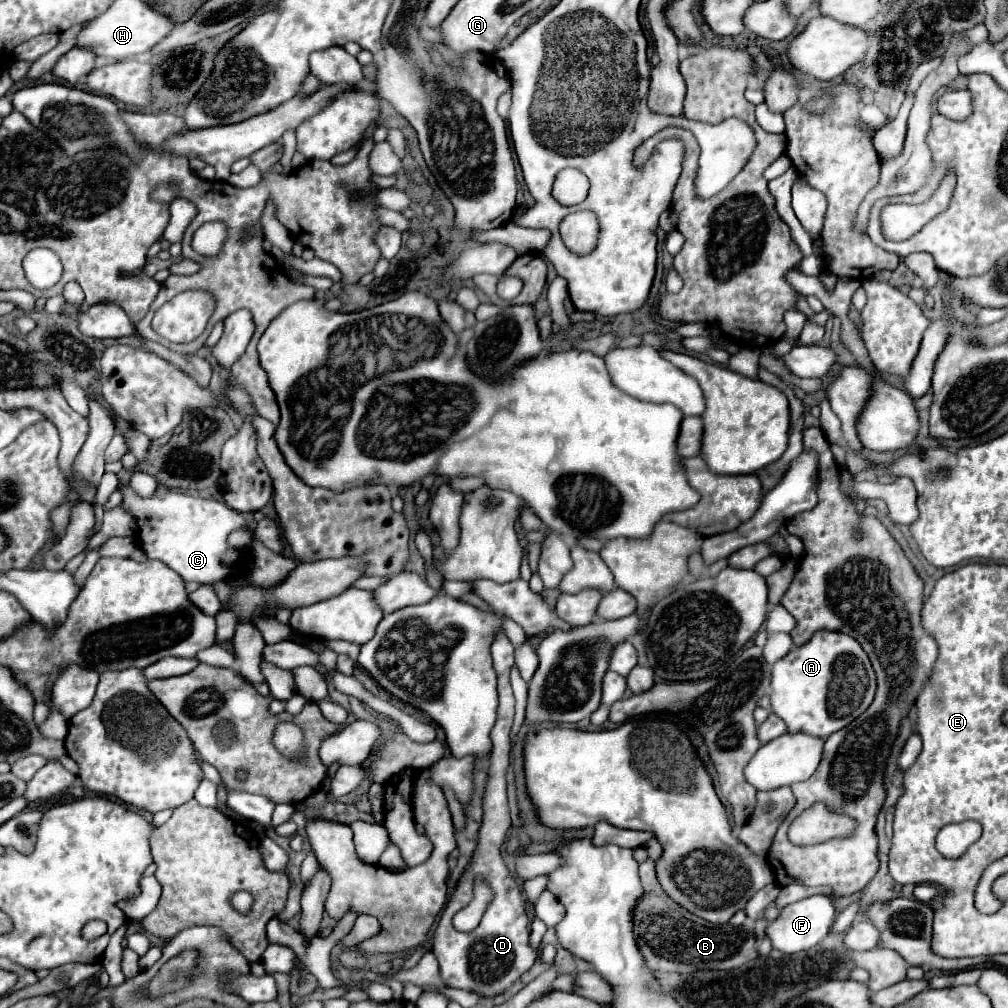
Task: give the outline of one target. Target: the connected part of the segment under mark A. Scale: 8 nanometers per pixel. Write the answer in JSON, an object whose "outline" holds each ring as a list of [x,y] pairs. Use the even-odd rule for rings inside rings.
{"outline":[[[815,632],[815,636],[807,644],[793,648],[785,658],[781,658],[773,666],[771,710],[787,724],[789,734],[805,732],[809,736],[827,738],[833,732],[851,724],[857,716],[861,716],[871,706],[875,692],[877,692],[875,672],[859,642],[841,632]]]}

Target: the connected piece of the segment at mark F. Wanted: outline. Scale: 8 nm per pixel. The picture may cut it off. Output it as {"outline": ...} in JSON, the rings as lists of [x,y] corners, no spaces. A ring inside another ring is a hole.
{"outline":[[[817,894],[817,896],[809,896],[809,898],[803,898],[795,904],[785,906],[781,910],[779,918],[767,924],[765,934],[771,940],[775,950],[779,950],[783,954],[795,954],[795,952],[807,950],[807,948],[815,946],[819,940],[823,940],[829,934],[833,918],[835,918],[835,908],[833,908],[831,898]]]}

